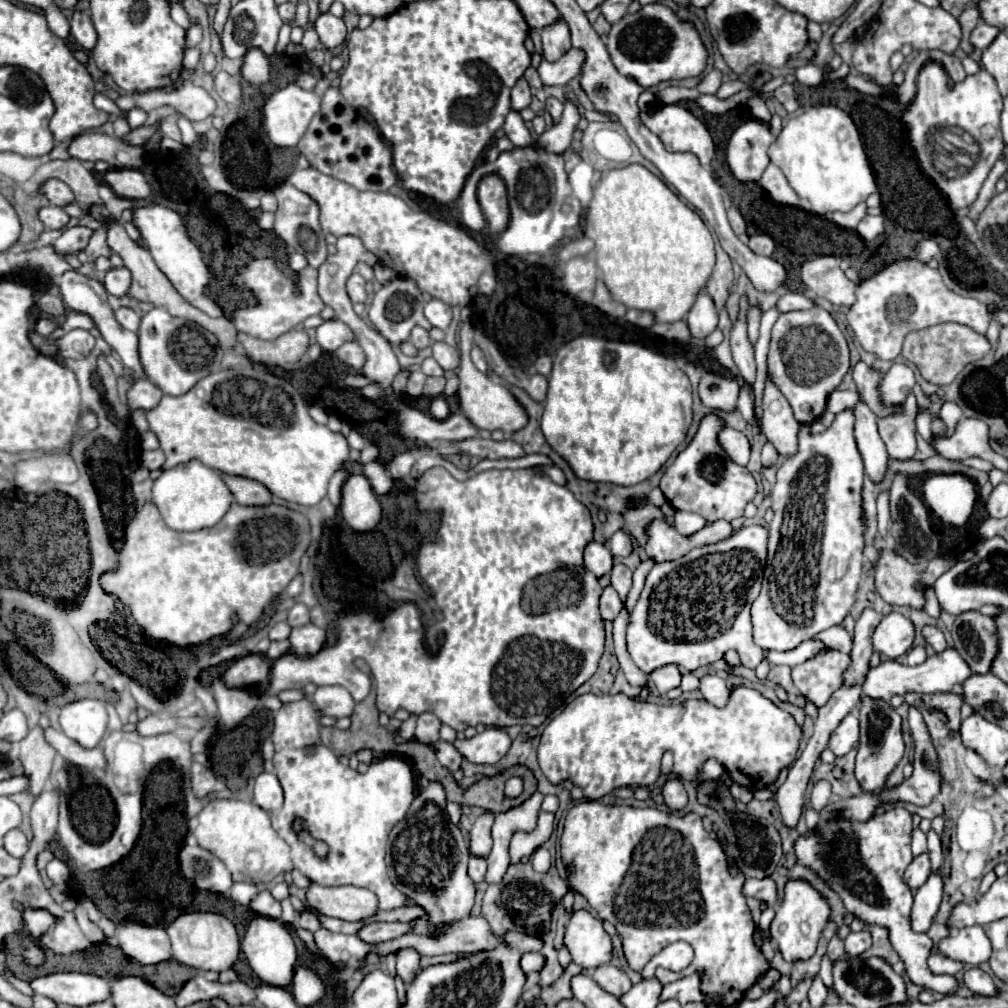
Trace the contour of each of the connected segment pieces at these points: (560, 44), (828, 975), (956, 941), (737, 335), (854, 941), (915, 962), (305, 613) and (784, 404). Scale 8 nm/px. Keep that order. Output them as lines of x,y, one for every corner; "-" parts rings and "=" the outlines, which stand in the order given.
558,20
556,24
542,30
542,50
548,62
560,60
560,56
564,56
564,52
570,48
572,44
568,40
568,24
564,20
=
828,956
822,958
822,968
820,968
818,974
820,974
820,978
824,980
824,984
828,986
828,990
832,992
832,986
830,986
830,984
832,984
832,962
830,962
=
968,926
960,930
950,930
950,936
938,944
940,952
952,960
960,960
970,966
988,962
992,946
982,926
=
740,298
740,320
732,326
730,344
738,374
748,386
752,386
756,380
756,362
754,362
754,348
750,346
746,336
746,306
748,306
746,298
=
868,928
860,930
860,932
850,932
844,940
844,948
846,948
846,954
850,958
856,958
860,956
864,950
868,950
872,946
872,936
868,932
=
898,806
882,814
876,812
866,822
844,820
844,816
834,816
824,824
820,822
816,830
794,842
794,854
798,864
810,868
824,880
824,884
838,894
844,908
862,924
878,924
890,932
890,944
916,986
938,994
954,994
958,990
958,980
948,974
936,976
928,968
928,958
934,948
932,938
910,930
912,890
904,884
904,870
914,858
910,836
912,814
904,806
=
296,604
290,612
288,612
288,624
292,628
296,626
304,626
310,622
310,610
304,604
=
770,378
764,390
762,432
776,446
780,456
788,458
796,454
800,424
794,420
788,400
776,390
776,386
772,386

